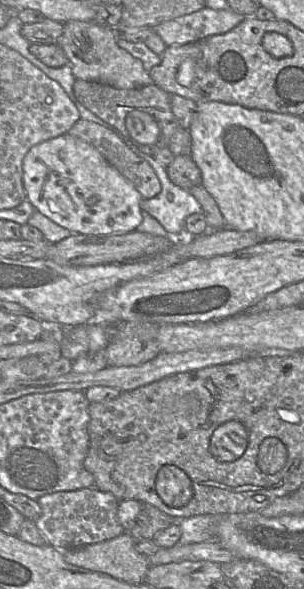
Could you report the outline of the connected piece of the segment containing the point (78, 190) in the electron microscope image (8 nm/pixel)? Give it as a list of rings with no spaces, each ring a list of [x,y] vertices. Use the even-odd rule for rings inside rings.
[[[68,133],[34,145],[23,159],[27,200],[36,211],[73,234],[133,232],[142,222],[142,195],[90,143]]]

